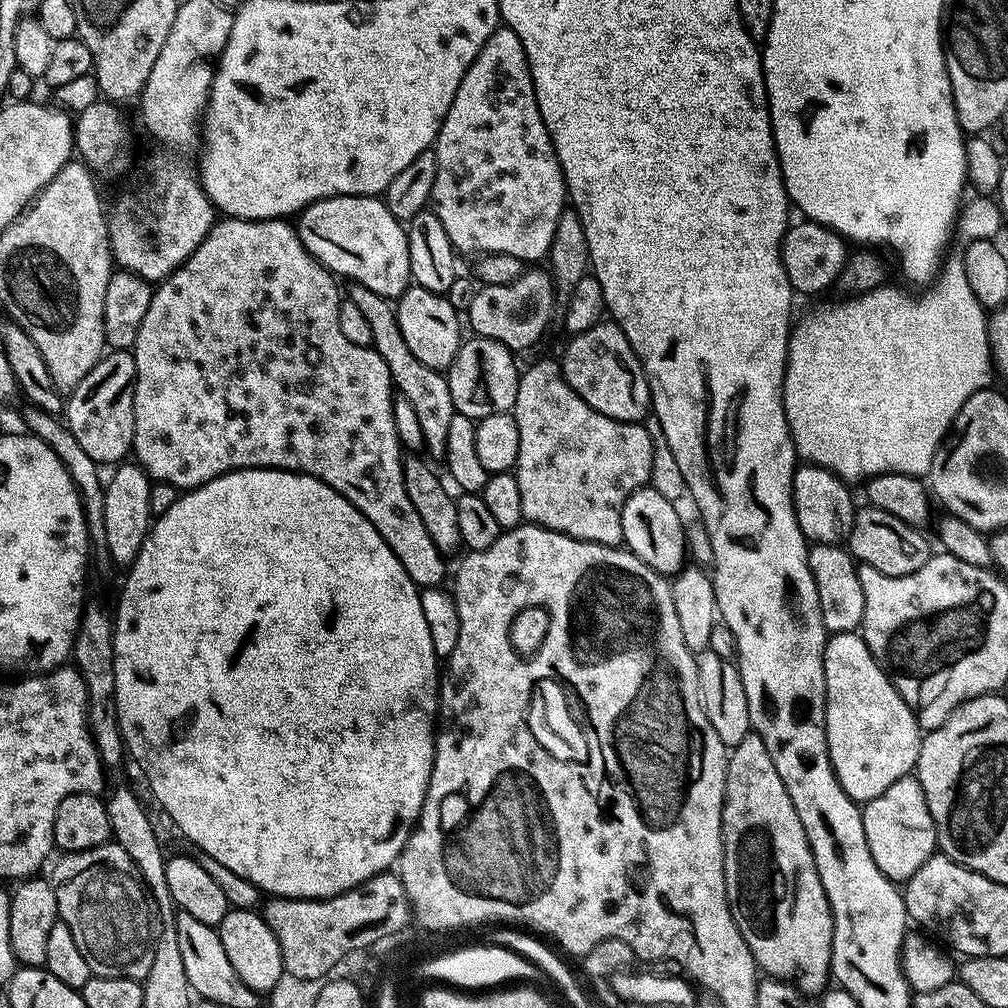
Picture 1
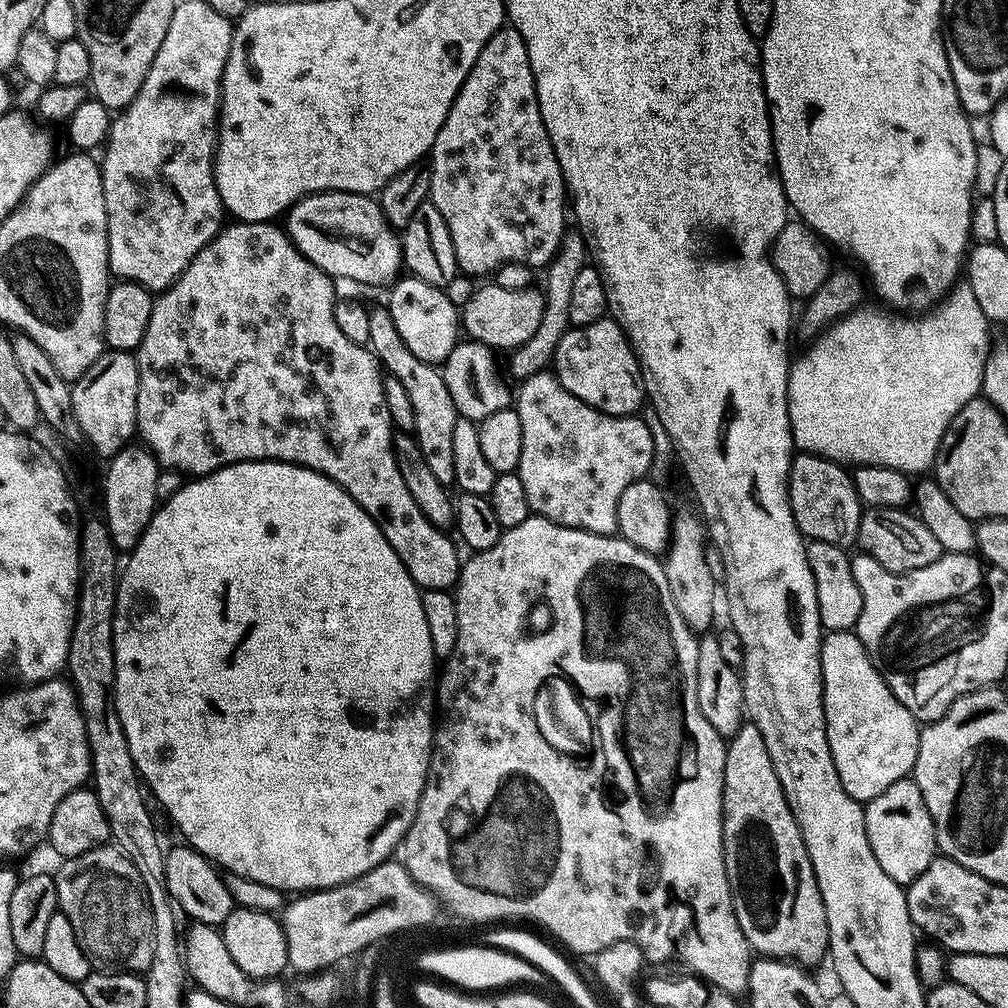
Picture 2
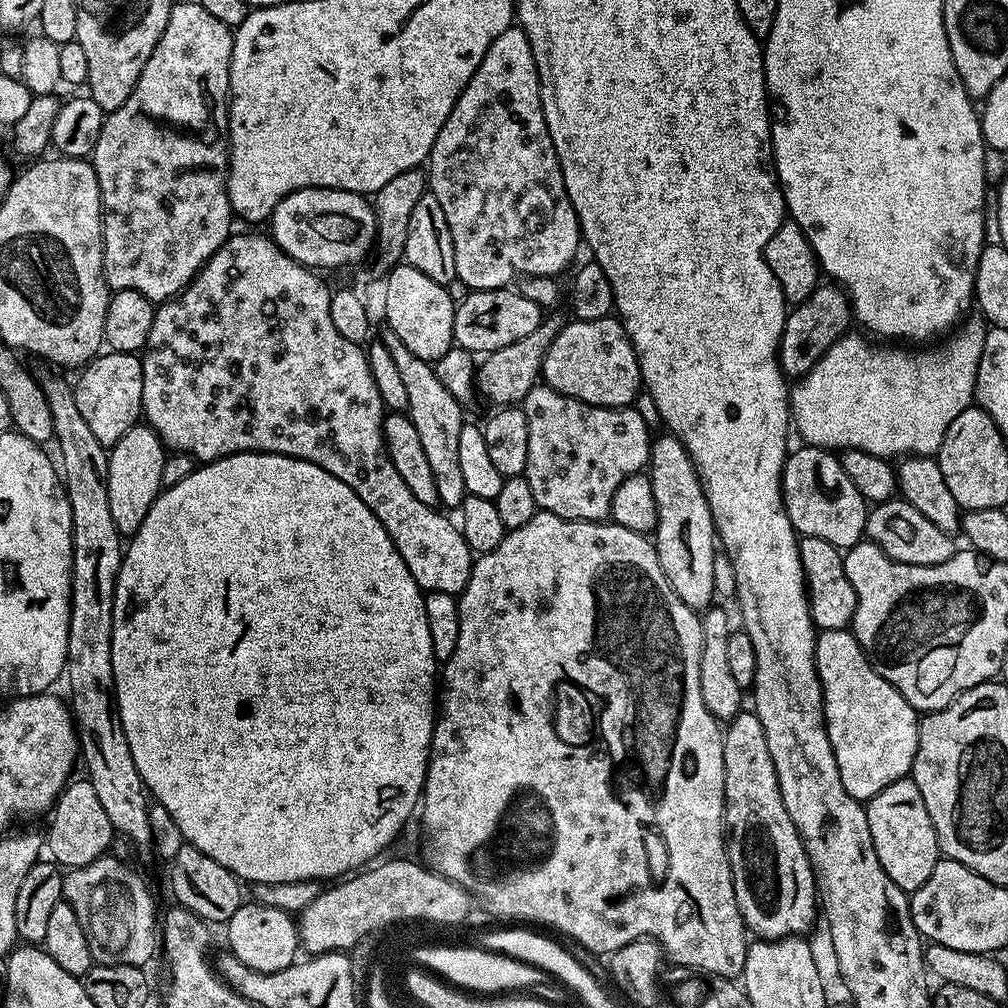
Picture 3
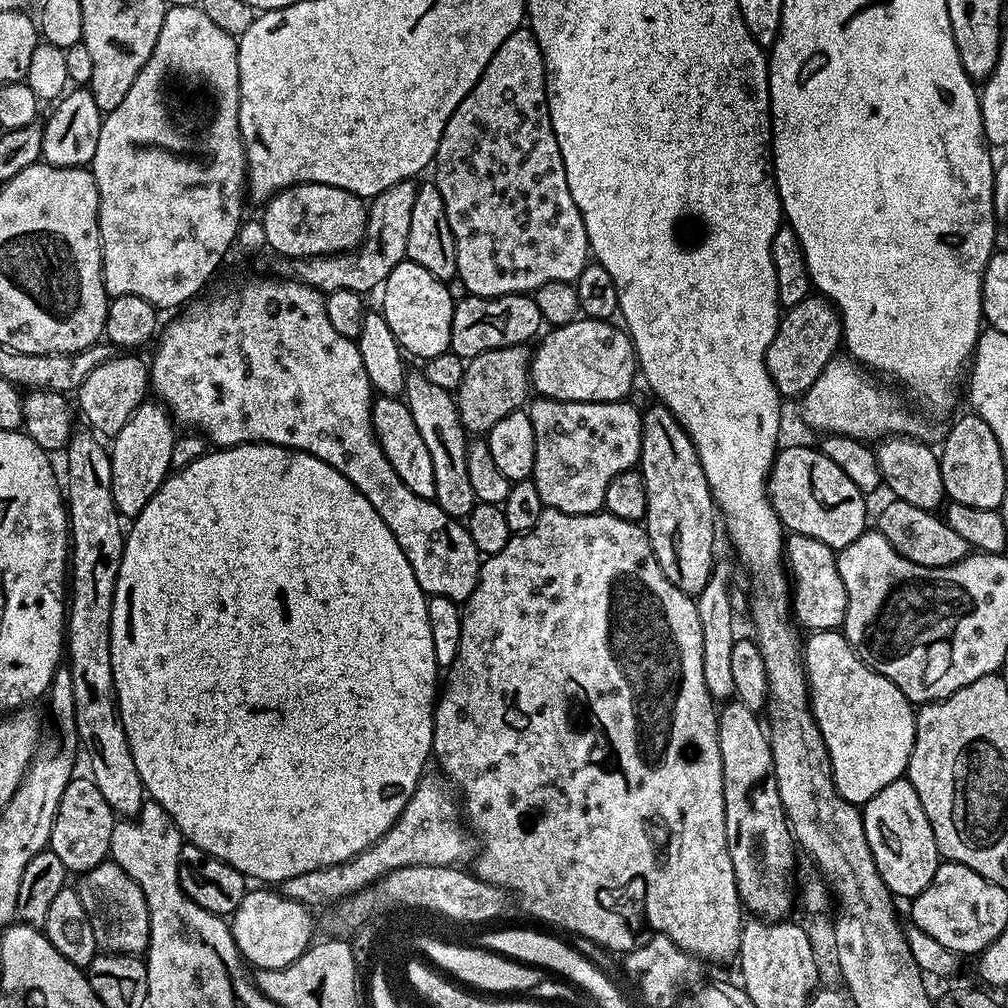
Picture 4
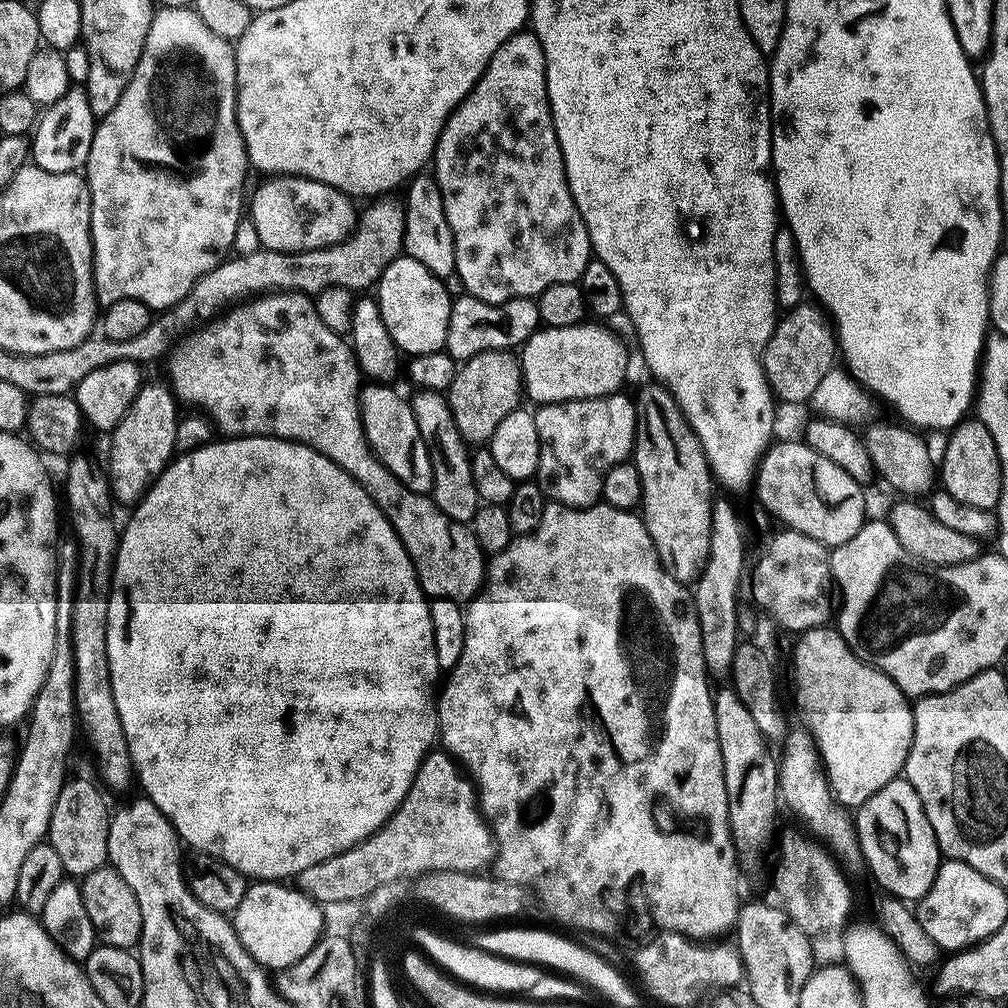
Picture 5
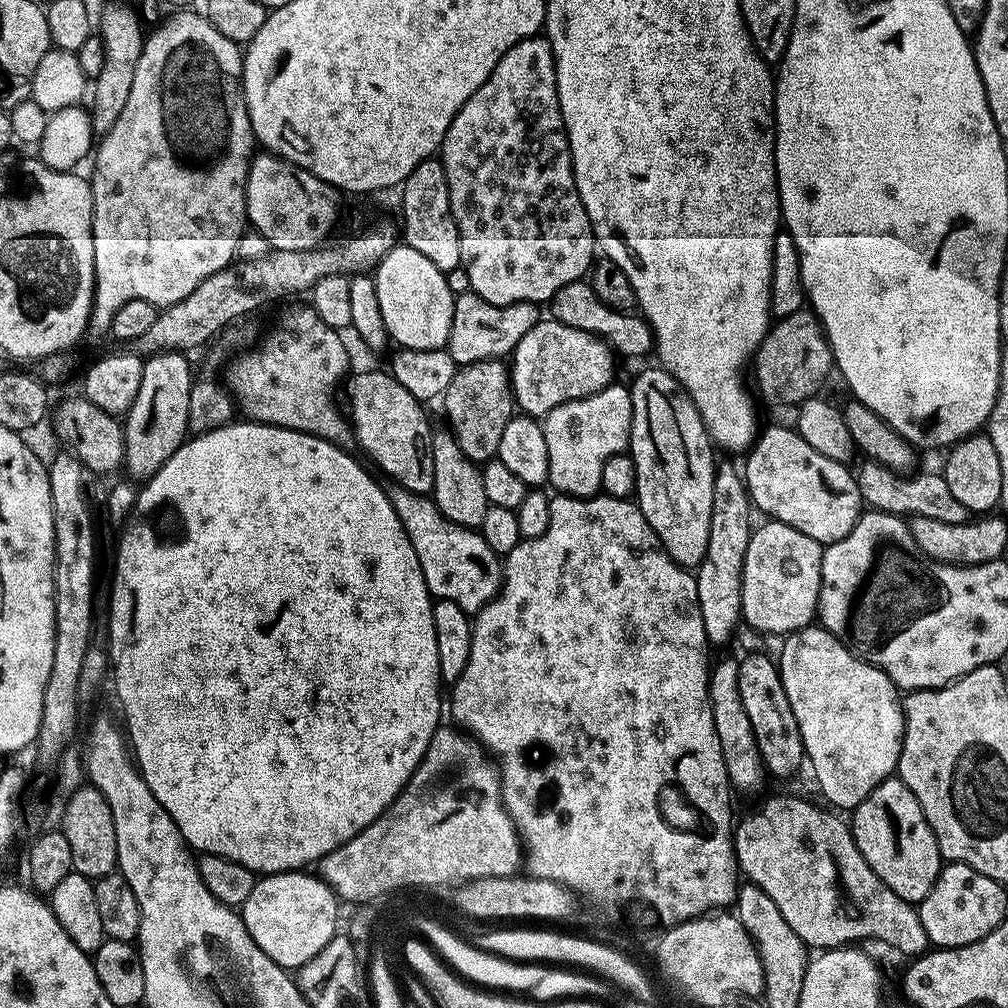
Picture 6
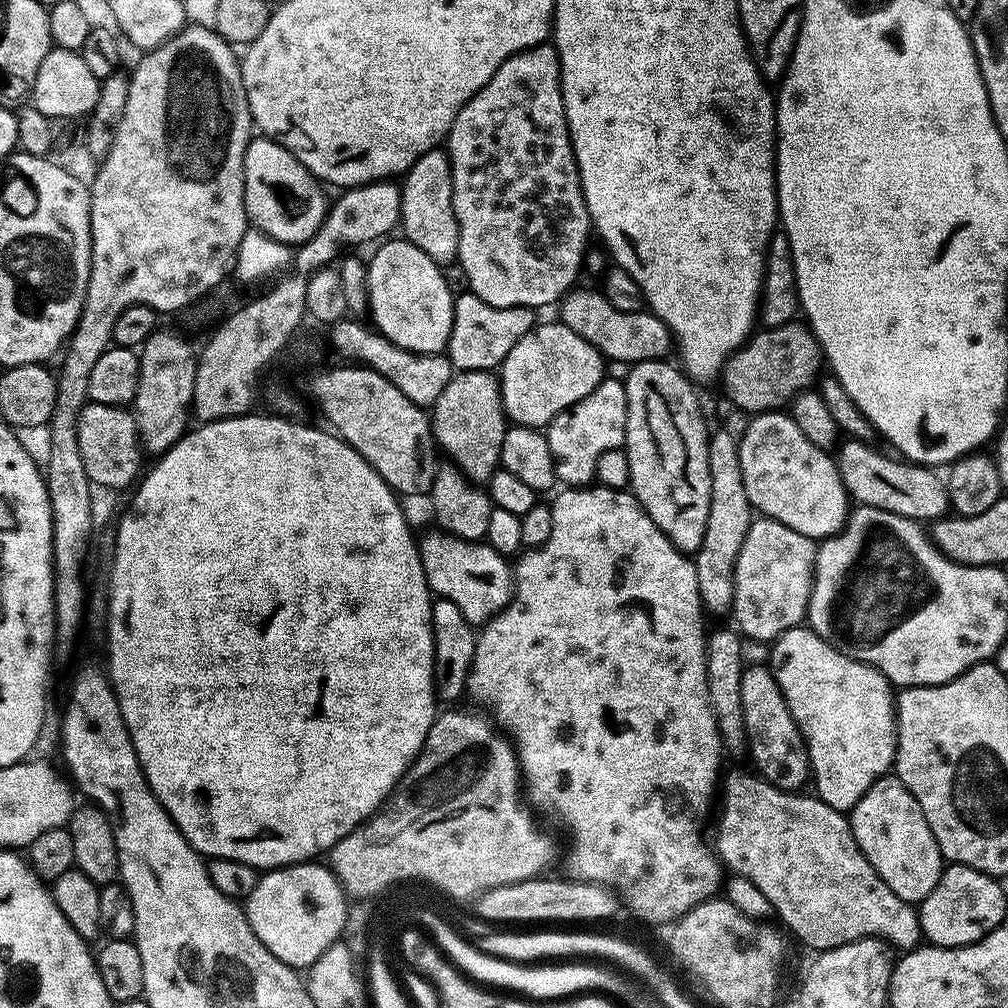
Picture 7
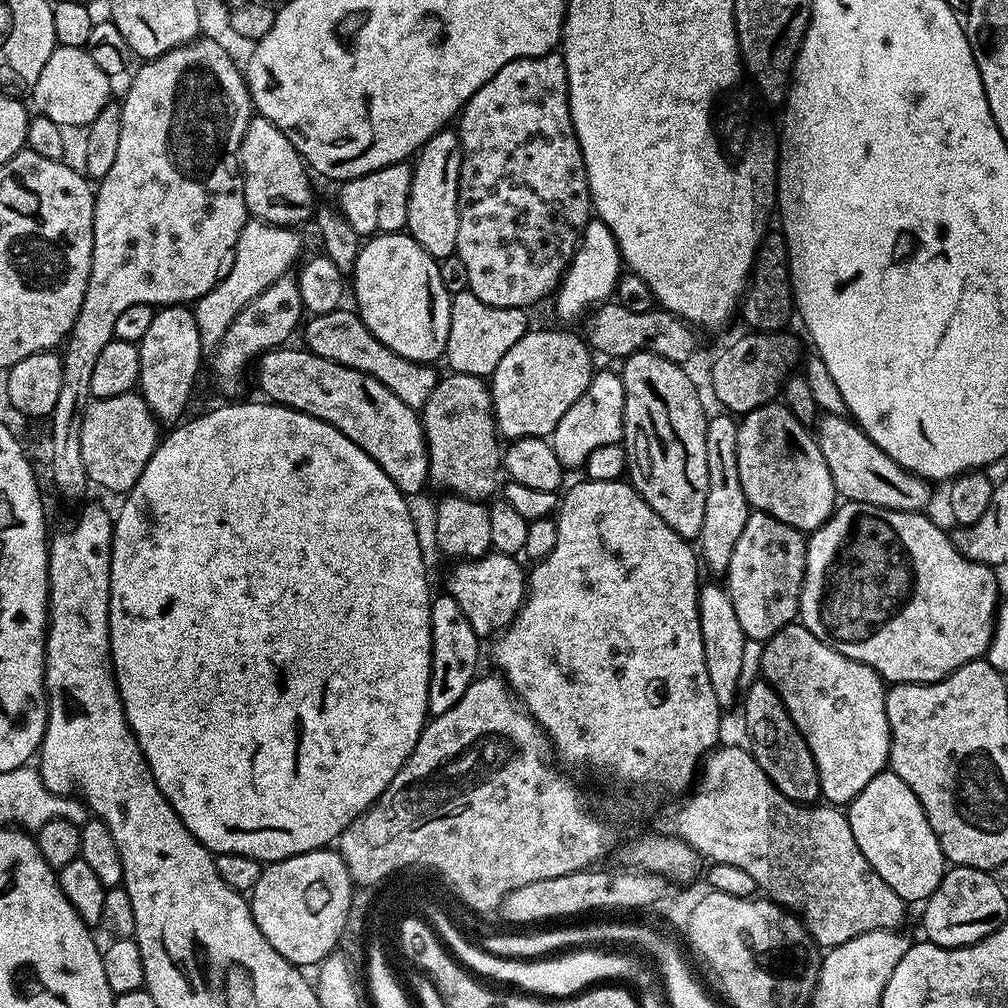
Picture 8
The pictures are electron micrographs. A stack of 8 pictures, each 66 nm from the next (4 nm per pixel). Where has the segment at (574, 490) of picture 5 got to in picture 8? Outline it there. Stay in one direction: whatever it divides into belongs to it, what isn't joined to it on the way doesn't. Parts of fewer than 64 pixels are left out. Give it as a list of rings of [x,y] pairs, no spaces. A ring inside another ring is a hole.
[[[619,371],[600,372],[593,375],[590,386],[562,414],[558,426],[554,426],[550,443],[554,454],[558,454],[558,462],[565,469],[579,469],[590,458],[590,453],[598,450],[598,446],[610,446],[621,443],[624,439],[624,378]]]

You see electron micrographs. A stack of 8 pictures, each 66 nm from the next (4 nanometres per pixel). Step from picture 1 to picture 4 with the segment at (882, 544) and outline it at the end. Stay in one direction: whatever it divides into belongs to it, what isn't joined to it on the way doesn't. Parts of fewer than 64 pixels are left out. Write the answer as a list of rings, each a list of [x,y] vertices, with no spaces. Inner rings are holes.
[[[895,498],[880,512],[879,531],[887,536],[888,541],[910,562],[927,568],[945,568],[964,560],[970,554],[970,545],[936,512],[927,512],[918,506],[910,506],[910,502],[902,502]]]

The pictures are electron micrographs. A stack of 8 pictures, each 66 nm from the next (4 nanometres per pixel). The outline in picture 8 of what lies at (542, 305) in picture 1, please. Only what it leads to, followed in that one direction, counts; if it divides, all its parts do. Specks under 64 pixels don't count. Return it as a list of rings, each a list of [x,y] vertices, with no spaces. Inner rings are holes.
[[[470,291],[452,297],[450,306],[450,334],[446,349],[446,361],[452,372],[471,376],[491,377],[492,371],[506,358],[506,350],[518,342],[530,330],[529,313],[523,308],[490,306]]]

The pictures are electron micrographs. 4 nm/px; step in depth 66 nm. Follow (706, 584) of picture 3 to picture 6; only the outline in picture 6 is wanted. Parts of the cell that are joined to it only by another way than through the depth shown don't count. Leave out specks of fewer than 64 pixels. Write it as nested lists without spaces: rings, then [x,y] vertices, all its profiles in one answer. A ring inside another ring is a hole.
[[[655,366],[656,368],[648,368],[645,372],[640,372],[636,376],[636,381],[630,384],[632,394],[632,433],[628,439],[630,445],[630,455],[634,466],[636,467],[636,491],[634,493],[635,503],[640,505],[640,512],[646,518],[646,522],[654,530],[654,534],[660,540],[660,545],[667,552],[676,564],[680,564],[683,568],[689,570],[695,569],[702,562],[702,558],[706,554],[706,546],[710,542],[710,514],[714,506],[714,478],[718,467],[717,461],[712,461],[713,441],[710,439],[710,433],[704,426],[704,422],[700,417],[699,410],[694,406],[692,399],[688,397],[688,393],[680,383],[670,375],[667,368],[663,366]]]

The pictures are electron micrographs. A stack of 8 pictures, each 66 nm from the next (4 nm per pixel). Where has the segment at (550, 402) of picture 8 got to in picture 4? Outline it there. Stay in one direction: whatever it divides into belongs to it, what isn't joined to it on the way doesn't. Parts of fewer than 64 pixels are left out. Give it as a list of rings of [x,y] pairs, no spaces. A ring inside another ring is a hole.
[[[577,318],[568,324],[553,327],[552,332],[530,356],[530,384],[536,388],[541,397],[549,400],[577,400],[578,402],[610,402],[623,400],[629,394],[632,383],[638,380],[636,351],[632,348],[632,340],[623,327],[606,320],[589,320]]]

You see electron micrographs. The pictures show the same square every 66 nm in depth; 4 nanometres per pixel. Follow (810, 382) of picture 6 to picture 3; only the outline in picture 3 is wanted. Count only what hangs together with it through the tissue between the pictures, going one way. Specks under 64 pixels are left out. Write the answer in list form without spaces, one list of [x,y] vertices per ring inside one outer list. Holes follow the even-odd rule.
[[[821,283],[784,317],[778,359],[785,377],[799,378],[806,375],[822,358],[822,354],[826,354],[826,350],[830,350],[830,346],[834,346],[834,342],[845,335],[853,324],[852,301],[848,293],[835,283]]]

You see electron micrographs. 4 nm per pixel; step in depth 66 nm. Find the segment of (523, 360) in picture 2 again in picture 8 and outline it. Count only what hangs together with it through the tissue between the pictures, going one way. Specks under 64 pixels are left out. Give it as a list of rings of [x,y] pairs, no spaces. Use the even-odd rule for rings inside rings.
[[[461,372],[447,375],[437,379],[434,394],[422,406],[424,438],[428,442],[428,479],[445,488],[445,493],[484,502],[493,495],[496,475],[502,472],[502,440],[496,431],[492,393],[483,376]]]

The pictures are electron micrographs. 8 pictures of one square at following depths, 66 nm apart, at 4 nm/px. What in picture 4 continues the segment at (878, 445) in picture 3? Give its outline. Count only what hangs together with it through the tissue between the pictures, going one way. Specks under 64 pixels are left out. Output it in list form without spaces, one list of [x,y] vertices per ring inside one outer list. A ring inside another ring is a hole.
[[[833,358],[818,374],[818,382],[804,393],[804,420],[820,434],[849,436],[855,440],[876,442],[886,436],[923,437],[924,420],[915,416],[894,393],[871,380],[873,377],[851,358]]]

